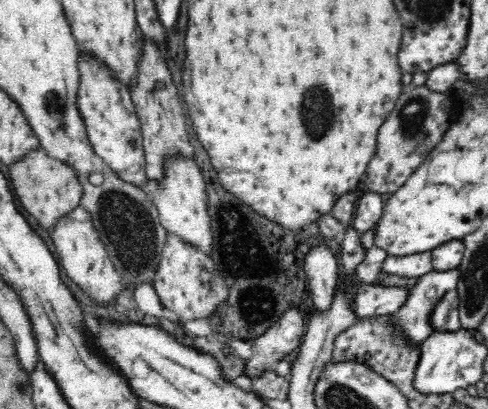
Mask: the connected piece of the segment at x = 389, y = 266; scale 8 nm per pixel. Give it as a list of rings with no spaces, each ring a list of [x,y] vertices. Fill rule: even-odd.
[[[431,251],[408,256],[388,255],[382,261],[381,270],[387,275],[416,280],[433,270],[433,256]]]

